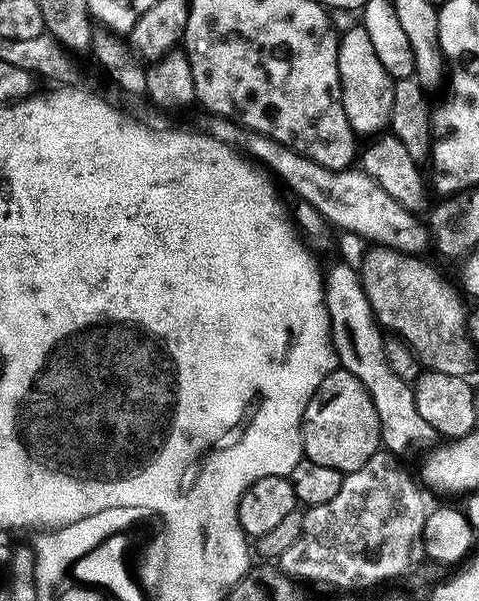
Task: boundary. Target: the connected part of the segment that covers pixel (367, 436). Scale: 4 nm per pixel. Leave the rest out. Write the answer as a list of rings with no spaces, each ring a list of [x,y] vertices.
[[[336,367],[317,387],[313,399],[309,399],[309,407],[305,407],[303,416],[303,456],[313,463],[322,463],[324,467],[333,467],[345,475],[365,467],[374,453],[380,452],[381,434],[379,432],[379,416],[377,407],[373,407],[373,399],[370,398],[369,391],[366,390],[349,370]]]

